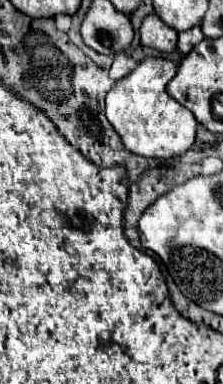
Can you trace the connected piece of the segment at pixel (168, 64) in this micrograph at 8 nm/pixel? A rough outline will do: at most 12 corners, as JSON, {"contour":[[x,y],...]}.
{"contour":[[147,56],[107,94],[137,156],[173,158],[195,116],[167,94],[177,66]]}

